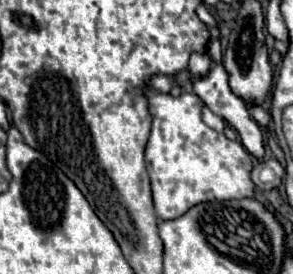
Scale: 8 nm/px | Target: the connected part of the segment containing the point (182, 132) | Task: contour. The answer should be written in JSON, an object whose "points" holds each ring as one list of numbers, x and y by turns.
{"points":[[147,88,149,110,153,114,153,128,151,138,145,148,145,162,147,172,151,178,153,203,159,220,173,220,185,214,189,208,201,202,211,200,237,200,237,198,253,198,255,184,249,178,251,172,251,154,243,148,239,140,229,140,225,134,215,132,201,120,203,102,195,94,181,94,173,98,171,94,161,94,155,88]]}

